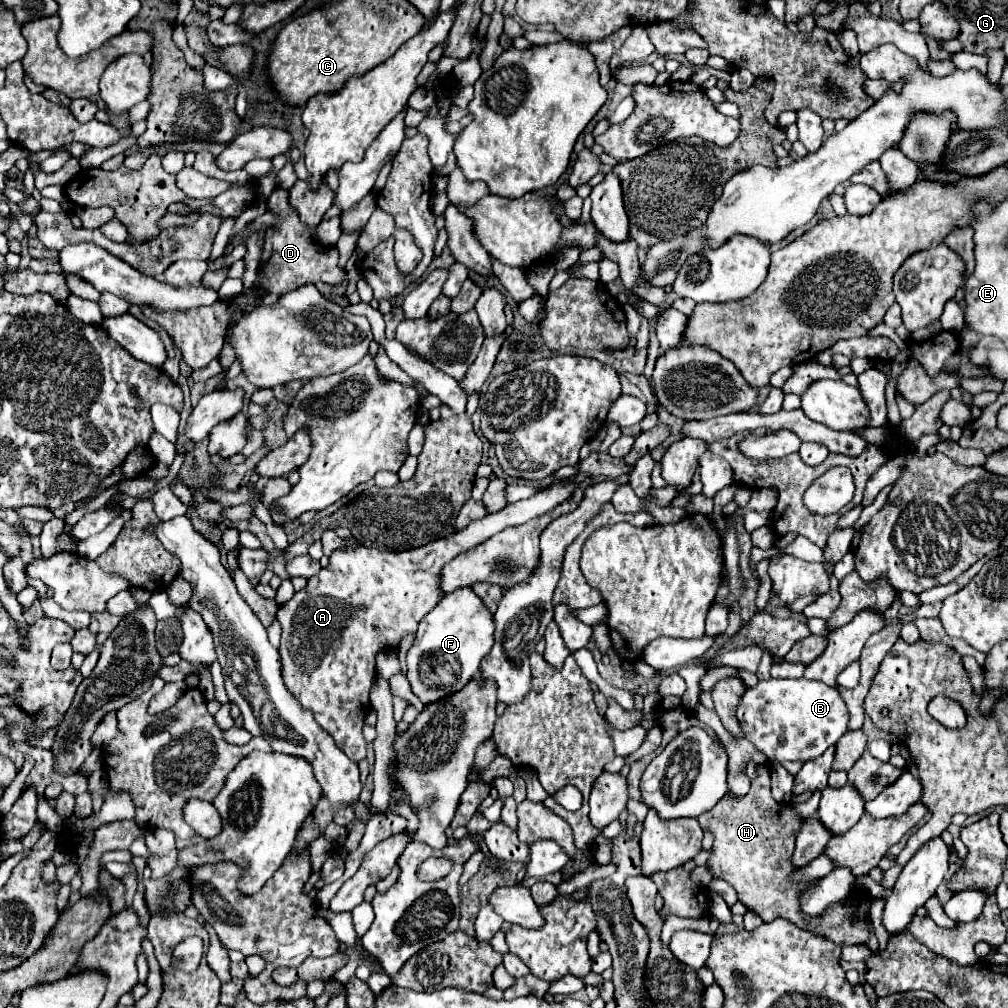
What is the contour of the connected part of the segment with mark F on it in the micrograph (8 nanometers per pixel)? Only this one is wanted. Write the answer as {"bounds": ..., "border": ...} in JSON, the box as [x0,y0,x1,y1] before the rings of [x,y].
{"bounds":[408,588,494,702],"border":[[[458,588],[446,594],[432,612],[428,612],[416,632],[414,644],[408,650],[408,682],[412,692],[424,702],[440,700],[442,684],[448,682],[448,694],[458,692],[476,676],[482,658],[494,646],[494,614],[484,606],[482,598],[472,588]]]}

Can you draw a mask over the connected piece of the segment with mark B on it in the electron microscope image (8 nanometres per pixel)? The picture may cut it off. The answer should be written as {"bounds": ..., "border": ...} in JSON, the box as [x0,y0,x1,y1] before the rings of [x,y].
{"bounds":[738,680,848,762],"border":[[[760,680],[756,686],[746,688],[738,704],[738,722],[758,750],[762,750],[770,762],[786,760],[812,760],[828,746],[834,746],[838,738],[848,730],[848,708],[836,686],[824,682],[800,680]]]}

